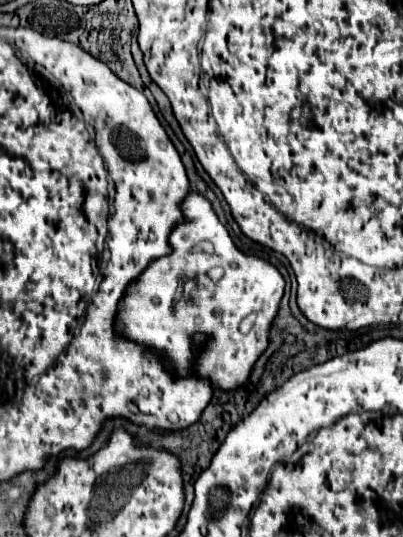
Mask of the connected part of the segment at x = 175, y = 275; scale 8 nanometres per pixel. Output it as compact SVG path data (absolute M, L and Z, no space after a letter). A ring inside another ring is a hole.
M190 191L186 201L182 203L182 211L186 221L178 225L170 235L174 253L152 261L150 267L128 287L128 293L118 309L118 329L132 341L142 345L152 345L154 349L162 351L168 363L180 375L186 375L188 369L194 365L196 373L202 377L210 377L214 387L230 391L246 383L256 359L268 347L268 329L272 319L276 317L284 293L284 279L280 271L268 261L258 257L248 257L236 249L226 227L218 221L206 197ZM246 319L252 321L252 325L242 333L242 323ZM194 333L212 335L212 339L196 359L192 355L192 343L190 343L190 337Z

